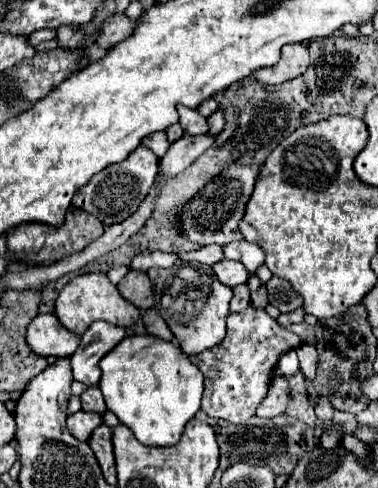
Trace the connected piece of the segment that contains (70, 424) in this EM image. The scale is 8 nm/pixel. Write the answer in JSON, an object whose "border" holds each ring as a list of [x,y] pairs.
{"border":[[[79,410],[75,414],[71,414],[67,418],[67,428],[69,432],[79,438],[79,440],[89,440],[91,432],[101,424],[101,414],[95,414],[95,412],[85,412],[85,410]]]}

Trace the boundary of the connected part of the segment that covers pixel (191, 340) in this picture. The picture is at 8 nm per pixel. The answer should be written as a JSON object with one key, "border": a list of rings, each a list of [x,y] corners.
{"border":[[[193,264],[193,266],[171,266],[171,268],[151,268],[149,272],[153,294],[155,294],[155,310],[163,316],[173,336],[179,342],[179,348],[185,356],[195,356],[207,348],[219,344],[225,336],[225,320],[229,310],[229,300],[233,290],[219,284],[217,276],[209,266]]]}

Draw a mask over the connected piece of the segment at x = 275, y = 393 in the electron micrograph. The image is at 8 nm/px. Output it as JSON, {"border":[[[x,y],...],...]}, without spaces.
{"border":[[[282,376],[277,377],[269,388],[269,396],[259,404],[257,416],[259,418],[275,418],[287,410],[289,402],[291,402],[291,388]]]}

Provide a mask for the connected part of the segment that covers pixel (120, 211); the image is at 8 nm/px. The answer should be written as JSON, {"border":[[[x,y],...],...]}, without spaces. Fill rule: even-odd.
{"border":[[[139,144],[123,162],[103,168],[83,188],[79,188],[79,192],[75,192],[73,196],[73,204],[77,208],[87,210],[93,216],[99,216],[101,222],[109,222],[109,224],[123,222],[139,208],[141,200],[147,196],[157,176],[157,162],[159,162],[157,156],[149,148],[143,148],[143,144]]]}

